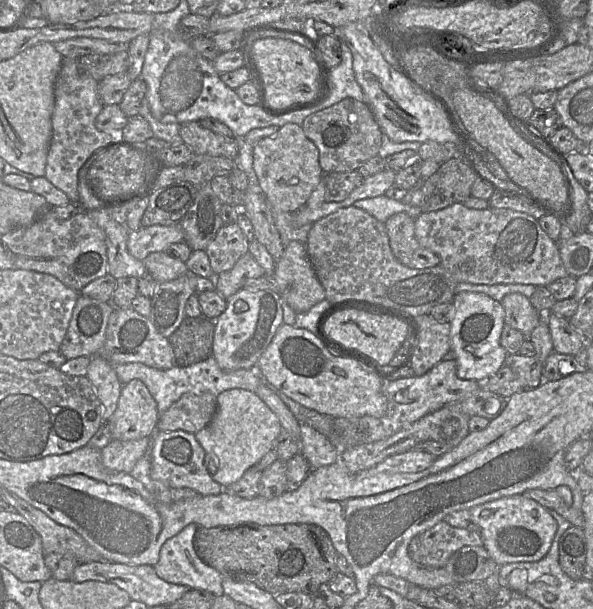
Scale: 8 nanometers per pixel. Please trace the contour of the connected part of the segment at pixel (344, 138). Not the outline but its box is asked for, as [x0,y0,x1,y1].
[302,98,382,173]

